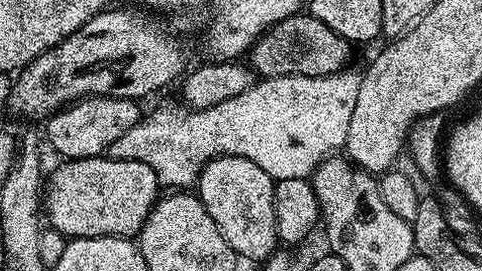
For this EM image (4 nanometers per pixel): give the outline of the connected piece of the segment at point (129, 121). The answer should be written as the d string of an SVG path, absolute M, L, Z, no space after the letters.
M85 97L74 101L46 118L47 141L60 153L60 158L102 157L113 143L141 120L140 102L130 97Z

